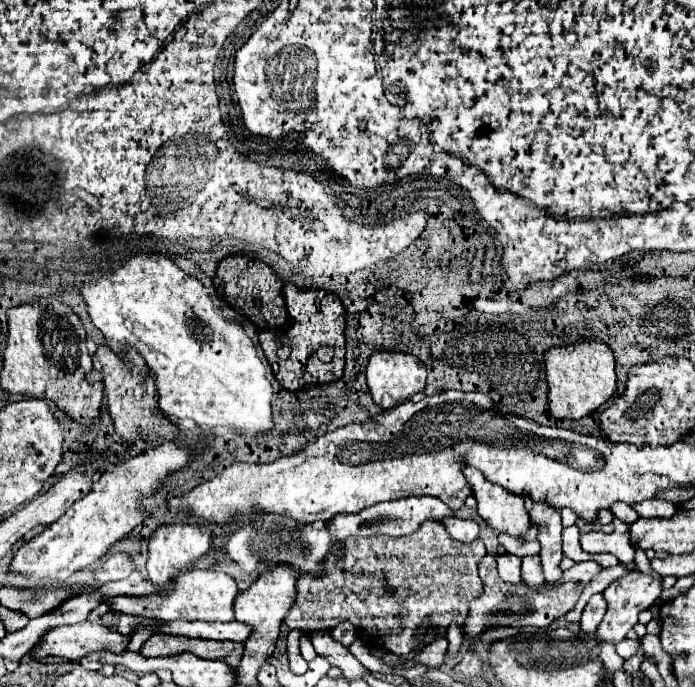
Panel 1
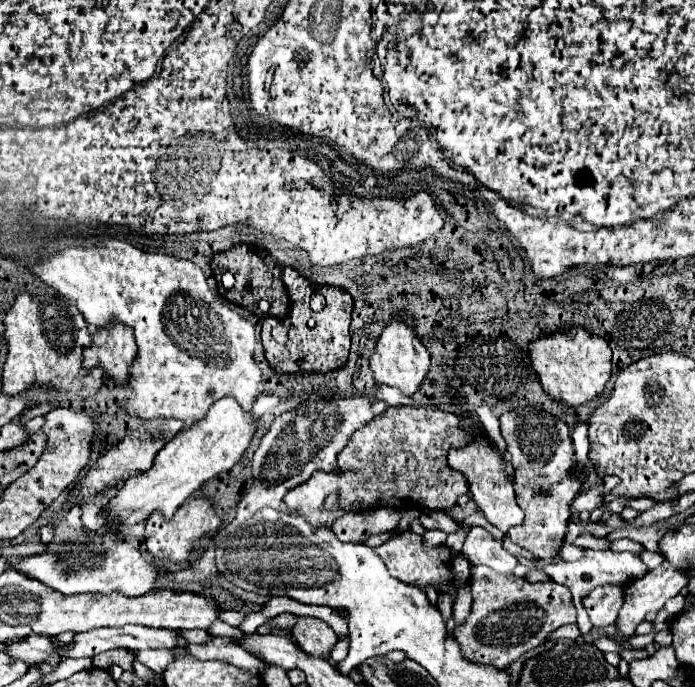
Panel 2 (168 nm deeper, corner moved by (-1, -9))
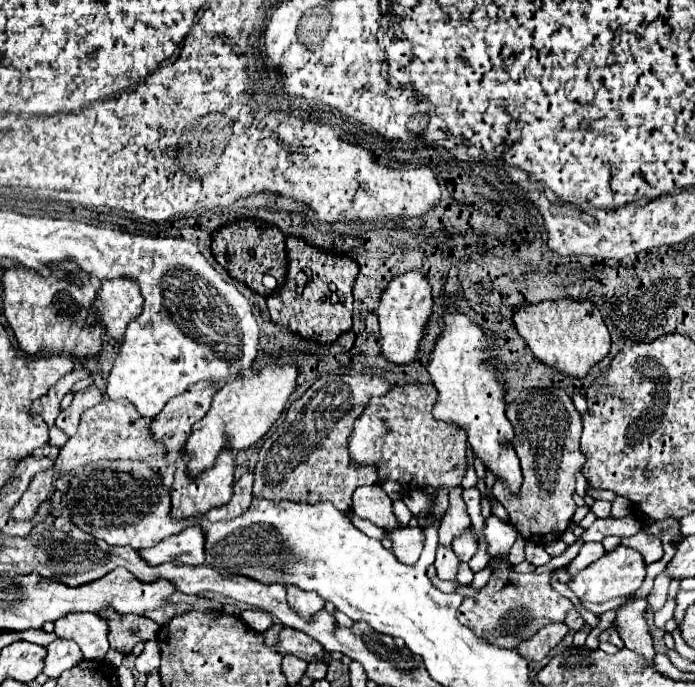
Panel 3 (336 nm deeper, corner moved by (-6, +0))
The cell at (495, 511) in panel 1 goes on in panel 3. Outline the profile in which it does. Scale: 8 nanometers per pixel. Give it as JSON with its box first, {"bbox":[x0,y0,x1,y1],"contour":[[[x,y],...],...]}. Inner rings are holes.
{"bbox":[426,307,522,493],"contour":[[[446,307],[442,321],[442,333],[434,343],[430,361],[426,365],[430,379],[438,391],[432,415],[436,419],[458,423],[468,433],[472,451],[484,461],[488,469],[492,469],[496,477],[504,479],[508,487],[518,493],[522,485],[522,471],[514,447],[506,441],[514,437],[512,425],[504,413],[506,387],[504,383],[500,383],[492,359],[488,359],[488,355],[484,353],[484,349],[490,347],[494,341],[476,321],[460,313],[456,307]]]}

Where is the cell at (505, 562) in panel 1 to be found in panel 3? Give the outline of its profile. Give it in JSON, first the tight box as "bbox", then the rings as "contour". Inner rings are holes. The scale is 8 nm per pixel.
{"bbox":[484,515,518,555],"contour":[[[490,515],[486,519],[486,527],[484,527],[484,535],[486,535],[486,541],[488,541],[488,551],[490,555],[498,555],[498,553],[508,553],[518,537],[516,529],[498,519],[496,515]]]}

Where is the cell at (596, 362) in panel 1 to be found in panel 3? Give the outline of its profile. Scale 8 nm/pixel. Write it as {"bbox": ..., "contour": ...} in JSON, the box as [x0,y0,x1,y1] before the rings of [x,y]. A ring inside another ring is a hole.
{"bbox":[514,299,610,377],"contour":[[[556,299],[540,303],[524,303],[514,309],[514,323],[518,333],[524,337],[532,353],[546,365],[556,367],[558,371],[584,377],[600,359],[608,355],[610,333],[602,321],[600,311],[592,301],[574,301],[574,299]]]}

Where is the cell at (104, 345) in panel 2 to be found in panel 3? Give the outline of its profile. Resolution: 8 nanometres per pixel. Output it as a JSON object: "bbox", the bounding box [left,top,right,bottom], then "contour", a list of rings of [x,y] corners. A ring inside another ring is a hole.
{"bbox":[96,279,142,343],"contour":[[[114,279],[104,281],[98,299],[96,299],[96,313],[102,319],[106,331],[122,343],[126,325],[136,319],[142,311],[142,295],[140,287],[132,283],[132,279]]]}

